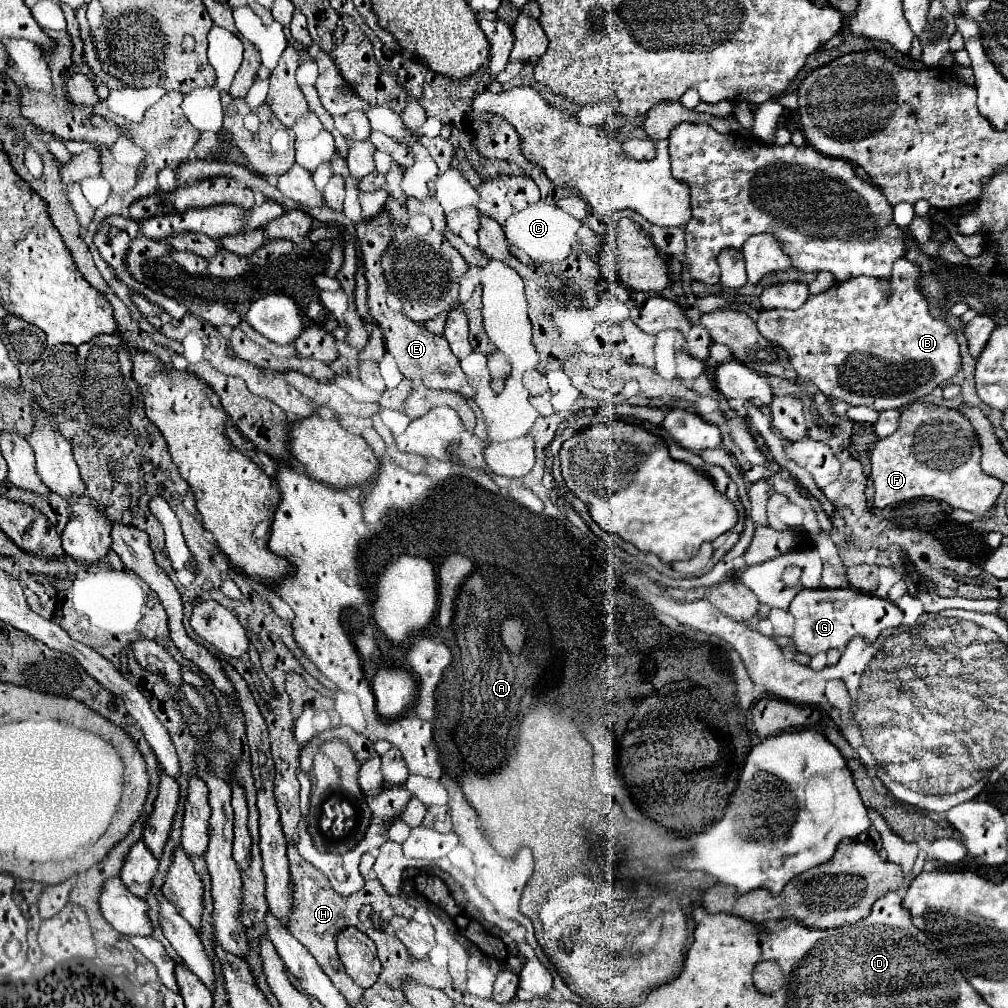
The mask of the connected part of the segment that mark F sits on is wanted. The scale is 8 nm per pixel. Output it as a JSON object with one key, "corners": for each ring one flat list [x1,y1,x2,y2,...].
{"corners":[[914,401,912,405,902,409,898,431,880,439,872,451,870,475,874,479,874,489,876,489,874,505,886,507,886,505,894,505,894,503,916,499,916,497,934,497,938,501,950,503,952,507,972,511,978,517,982,517,992,509,1002,489,1000,489,998,479,986,475,980,469,980,453,982,451,978,445,978,435,974,433,974,427,970,427,970,421,966,421,966,417,958,413,958,409]]}

